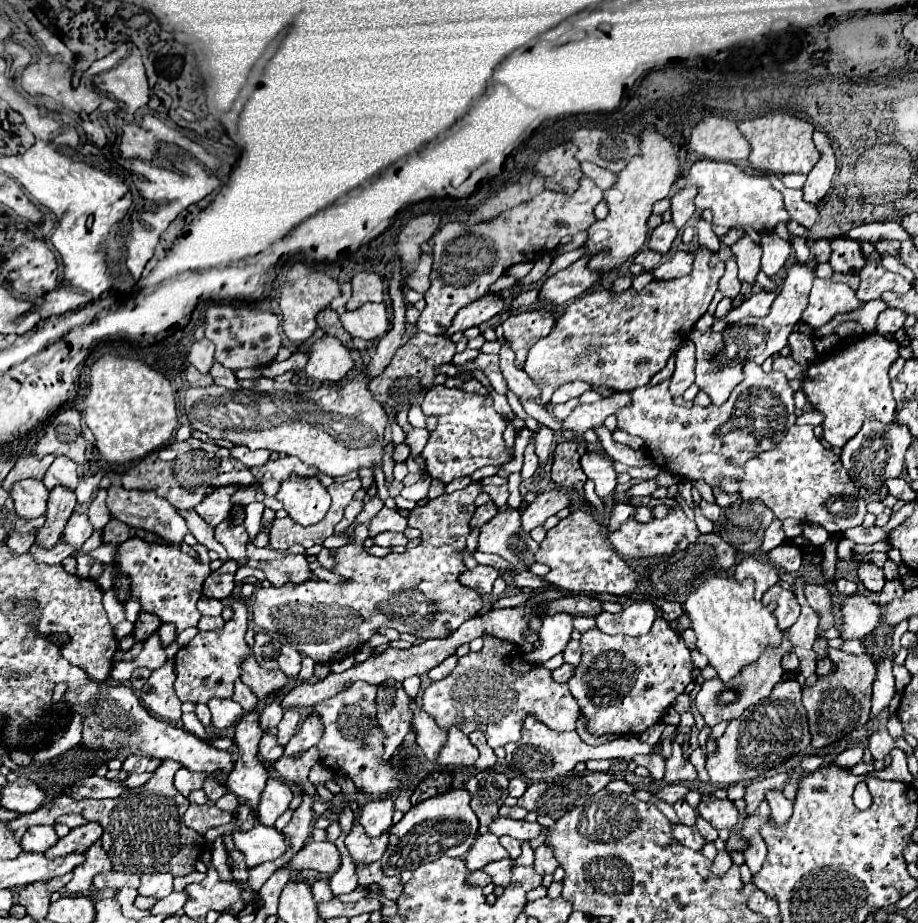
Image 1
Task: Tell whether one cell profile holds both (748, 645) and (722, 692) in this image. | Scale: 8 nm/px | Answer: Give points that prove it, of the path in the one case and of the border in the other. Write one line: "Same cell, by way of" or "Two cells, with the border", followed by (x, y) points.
Two cells, with the border (718, 677), (725, 682), (731, 681), (742, 672), (745, 666), (757, 661), (764, 649), (767, 649), (769, 646), (776, 646)

